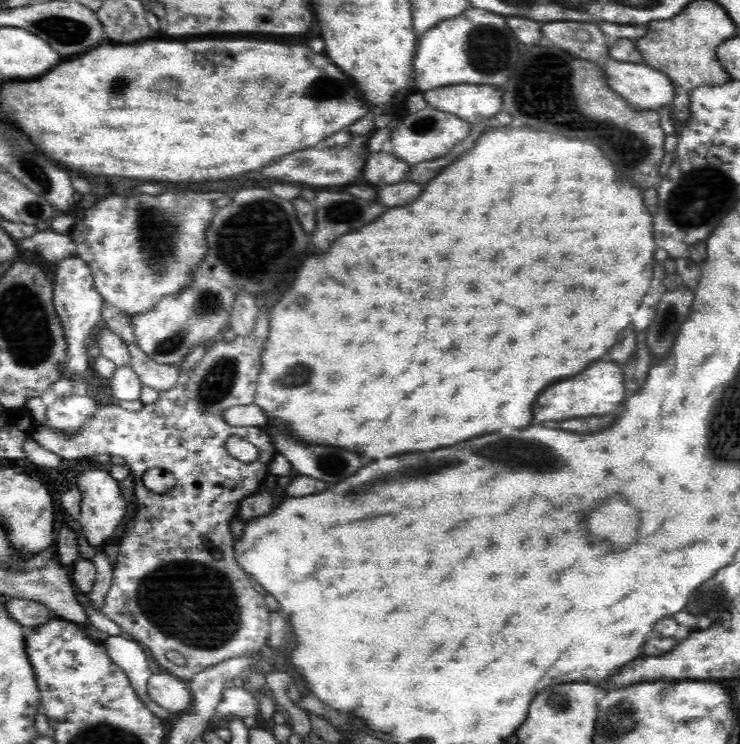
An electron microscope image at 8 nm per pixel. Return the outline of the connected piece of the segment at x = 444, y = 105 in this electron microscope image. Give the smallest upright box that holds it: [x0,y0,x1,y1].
[424,84,502,122]

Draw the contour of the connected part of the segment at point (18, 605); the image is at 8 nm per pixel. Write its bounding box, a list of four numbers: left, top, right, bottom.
[7,598,57,630]

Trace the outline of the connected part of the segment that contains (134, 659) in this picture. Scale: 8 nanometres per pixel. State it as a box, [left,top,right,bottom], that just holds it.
[101,636,178,726]

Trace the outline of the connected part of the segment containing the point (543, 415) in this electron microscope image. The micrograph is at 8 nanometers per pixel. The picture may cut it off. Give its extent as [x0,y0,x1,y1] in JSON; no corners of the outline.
[534,362,626,422]

